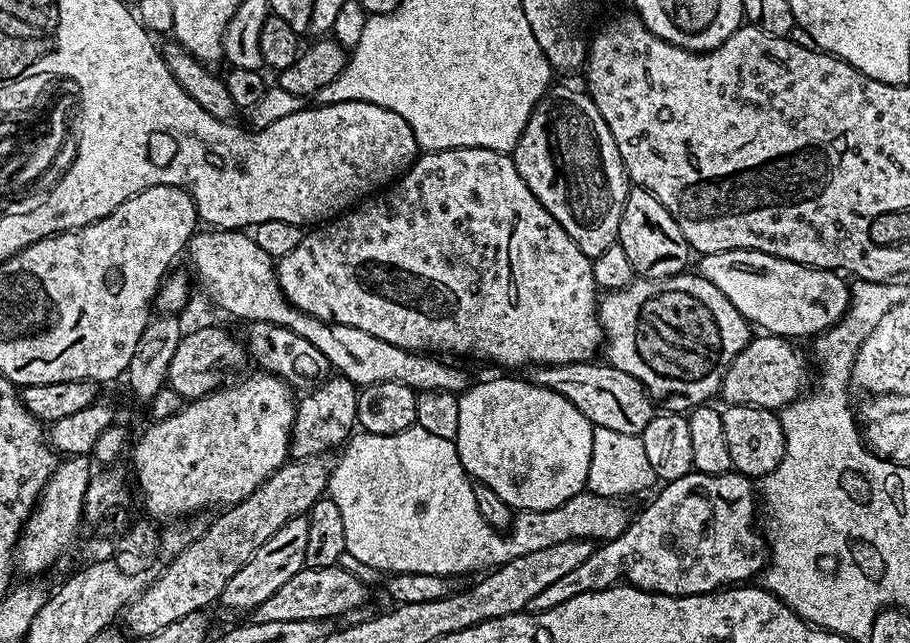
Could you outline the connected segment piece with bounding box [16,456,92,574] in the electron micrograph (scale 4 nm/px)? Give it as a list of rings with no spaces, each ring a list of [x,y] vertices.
[[[72,456],[57,465],[21,533],[16,555],[19,569],[21,566],[30,574],[38,574],[54,565],[75,544],[84,524],[85,494],[92,477],[90,461],[88,456]]]

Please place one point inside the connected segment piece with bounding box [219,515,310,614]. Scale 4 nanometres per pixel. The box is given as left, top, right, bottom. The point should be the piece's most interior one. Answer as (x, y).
(282, 555)

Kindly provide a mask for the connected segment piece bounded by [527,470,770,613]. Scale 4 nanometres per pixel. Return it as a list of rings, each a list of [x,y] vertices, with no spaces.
[[[695,470],[687,472],[682,478],[677,480],[669,480],[663,485],[664,488],[640,513],[633,515],[628,521],[628,528],[618,538],[603,541],[599,546],[593,547],[590,558],[586,558],[586,562],[582,562],[582,566],[577,566],[575,570],[570,570],[570,574],[565,574],[563,578],[558,578],[558,582],[553,582],[550,586],[546,586],[546,590],[542,590],[535,598],[530,598],[527,611],[545,612],[551,608],[562,606],[562,602],[570,602],[570,598],[578,598],[578,594],[586,594],[587,592],[601,592],[607,588],[617,587],[621,582],[625,585],[641,588],[644,592],[657,592],[663,596],[705,596],[707,592],[717,591],[721,586],[736,586],[741,582],[748,582],[751,576],[759,577],[763,573],[769,559],[770,552],[766,547],[766,540],[763,535],[756,533],[756,528],[752,525],[752,503],[757,503],[758,492],[752,489],[753,481],[747,476],[742,475],[735,470],[726,474],[702,474]]]

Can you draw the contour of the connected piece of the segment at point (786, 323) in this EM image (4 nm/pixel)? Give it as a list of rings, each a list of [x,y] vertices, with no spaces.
[[[735,248],[729,252],[715,252],[714,254],[703,254],[699,257],[700,268],[698,268],[699,275],[706,277],[710,282],[714,282],[714,286],[718,286],[718,290],[722,290],[722,294],[726,294],[726,298],[730,298],[730,302],[742,315],[744,319],[748,321],[749,325],[758,327],[757,329],[763,330],[765,333],[773,336],[782,336],[785,338],[797,338],[796,336],[809,336],[809,338],[815,338],[822,332],[827,332],[838,321],[843,320],[844,313],[848,310],[848,301],[850,299],[850,284],[849,281],[844,281],[845,277],[841,275],[839,271],[829,270],[827,268],[808,268],[804,264],[798,262],[790,262],[789,260],[783,260],[777,256],[771,256],[765,252],[759,252],[758,250],[746,250],[745,248]]]

